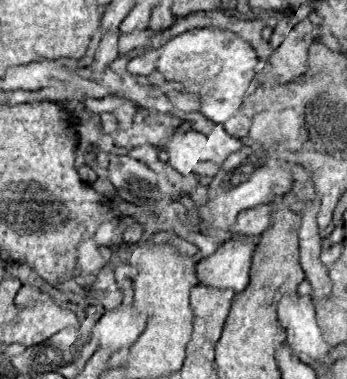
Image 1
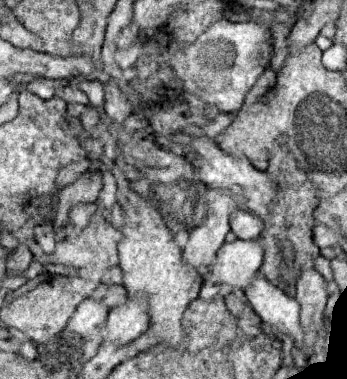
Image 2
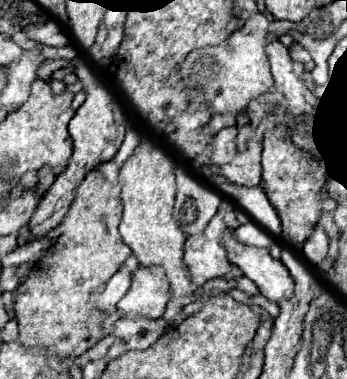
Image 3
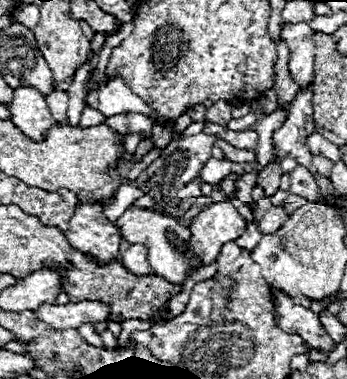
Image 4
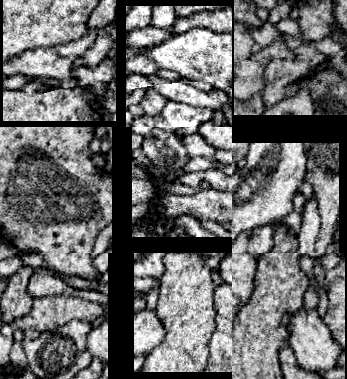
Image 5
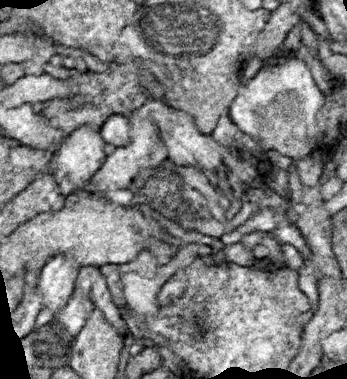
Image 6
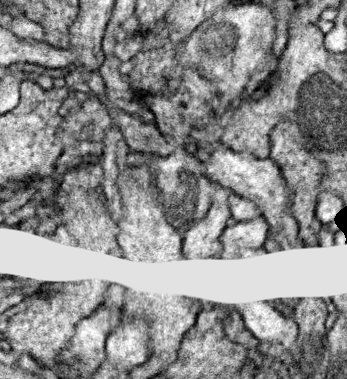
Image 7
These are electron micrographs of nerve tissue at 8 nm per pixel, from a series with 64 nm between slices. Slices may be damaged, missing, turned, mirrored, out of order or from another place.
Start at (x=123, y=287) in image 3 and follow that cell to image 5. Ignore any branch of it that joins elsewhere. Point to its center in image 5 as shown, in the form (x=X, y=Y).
(x=61, y=354)

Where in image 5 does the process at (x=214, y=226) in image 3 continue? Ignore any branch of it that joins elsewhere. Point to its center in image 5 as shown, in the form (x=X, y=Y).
(x=260, y=193)

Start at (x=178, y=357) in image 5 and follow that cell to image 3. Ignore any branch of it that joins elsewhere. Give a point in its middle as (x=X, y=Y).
(x=146, y=180)

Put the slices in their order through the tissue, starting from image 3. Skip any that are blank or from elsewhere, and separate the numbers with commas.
3, 7, 2, 6, 4, 1, 5

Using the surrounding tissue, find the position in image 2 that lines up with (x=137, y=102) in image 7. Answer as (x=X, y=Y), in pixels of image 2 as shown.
(x=136, y=116)

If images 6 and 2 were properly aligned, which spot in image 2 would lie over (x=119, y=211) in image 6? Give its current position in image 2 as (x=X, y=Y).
(x=169, y=247)

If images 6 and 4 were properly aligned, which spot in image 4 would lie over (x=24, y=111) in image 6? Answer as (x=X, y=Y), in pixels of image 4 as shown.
(x=51, y=296)

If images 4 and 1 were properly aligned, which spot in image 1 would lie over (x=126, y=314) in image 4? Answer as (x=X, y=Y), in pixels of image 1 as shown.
(x=309, y=222)

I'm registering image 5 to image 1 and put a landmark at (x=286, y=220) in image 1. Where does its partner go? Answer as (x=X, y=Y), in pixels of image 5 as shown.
(x=284, y=243)

